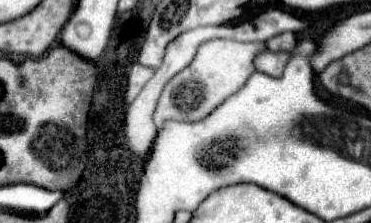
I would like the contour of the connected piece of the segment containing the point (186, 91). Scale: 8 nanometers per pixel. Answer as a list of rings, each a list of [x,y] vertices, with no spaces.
[[[211,39],[203,43],[187,69],[177,73],[163,89],[155,123],[161,129],[165,121],[201,121],[217,109],[227,97],[237,93],[255,73],[255,57],[267,49],[265,43],[239,43],[231,39]]]

